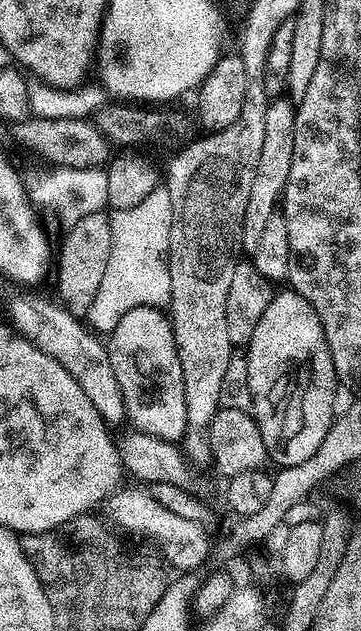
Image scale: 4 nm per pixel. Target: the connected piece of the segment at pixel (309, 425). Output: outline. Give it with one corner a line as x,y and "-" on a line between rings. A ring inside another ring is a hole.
284,288
281,294
273,293
271,304
266,308
266,312
262,312
262,320
258,320
258,328
254,328
254,336
250,336
246,355
250,393
253,396
251,415
262,432
262,444
266,444
269,459
273,463
276,461
276,466
280,468
301,464
314,456
314,452
318,452
318,444
326,440
326,432
332,427
334,415
337,413
338,379
318,314
314,312
314,308
310,308
310,304
301,294
291,288

